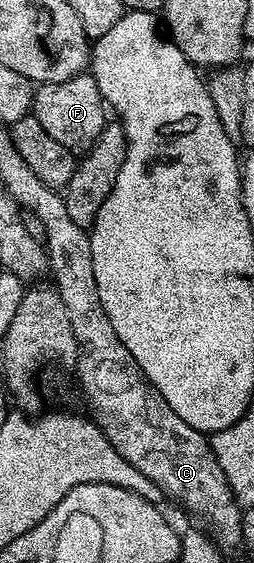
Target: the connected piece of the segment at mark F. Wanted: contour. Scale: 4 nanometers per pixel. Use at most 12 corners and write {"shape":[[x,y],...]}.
{"shape":[[88,71],[41,84],[30,113],[62,147],[91,149],[106,124]]}

